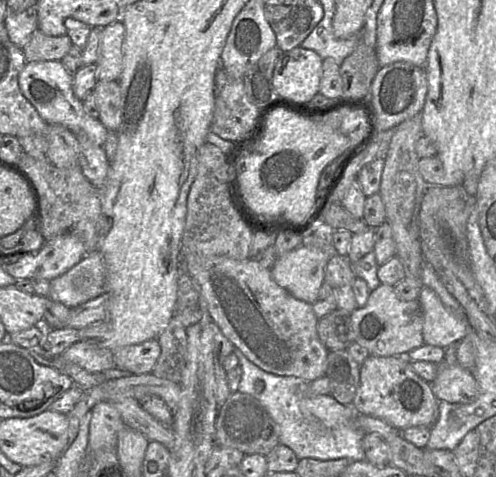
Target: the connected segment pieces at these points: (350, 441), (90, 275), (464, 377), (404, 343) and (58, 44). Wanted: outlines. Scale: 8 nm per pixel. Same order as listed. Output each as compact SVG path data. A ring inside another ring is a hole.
M234 348L242 369L238 391L254 397L274 421L280 444L289 447L297 458L317 460L365 460L362 438L365 433L355 428L355 415L350 406L340 404L331 395L308 396L309 382L294 376L277 376L250 362Z
M98 252L86 254L64 274L49 281L49 299L75 308L104 293L106 274Z
M442 362L430 385L437 401L450 403L470 403L476 399L479 392L471 372L456 363Z
M380 284L371 291L366 304L357 307L350 315L354 341L367 349L369 355L388 357L405 356L424 345L423 315L418 299L404 301L397 297L394 286Z
M37 29L22 48L22 52L26 62L60 61L71 47L68 35L50 37Z

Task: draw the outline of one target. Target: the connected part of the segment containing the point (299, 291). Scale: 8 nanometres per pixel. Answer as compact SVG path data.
M302 244L280 256L270 268L275 282L309 304L316 301L324 283L329 255L314 244Z

